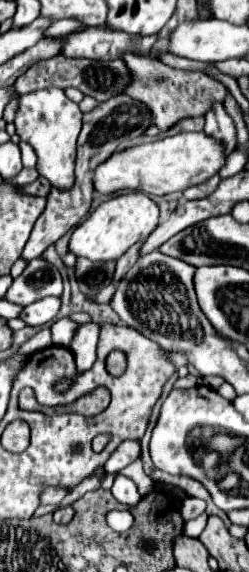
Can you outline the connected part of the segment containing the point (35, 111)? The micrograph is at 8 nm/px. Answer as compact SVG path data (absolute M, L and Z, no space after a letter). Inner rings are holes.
M46 88L38 92L30 92L20 96L16 110L16 134L20 140L28 142L36 156L36 170L44 176L52 186L70 188L74 184L74 158L76 158L76 138L82 128L82 112L76 102L68 100L64 90Z

